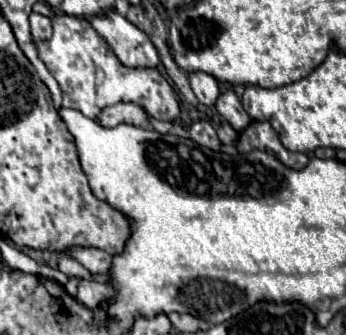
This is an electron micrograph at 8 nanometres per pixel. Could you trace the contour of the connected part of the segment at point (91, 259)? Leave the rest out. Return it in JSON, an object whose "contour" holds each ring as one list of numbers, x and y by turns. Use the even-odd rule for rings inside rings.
{"contour":[[73,248,69,250,69,254,81,262,91,274,99,274,99,276,109,276,111,272,111,260,113,256,99,250,99,248]]}

